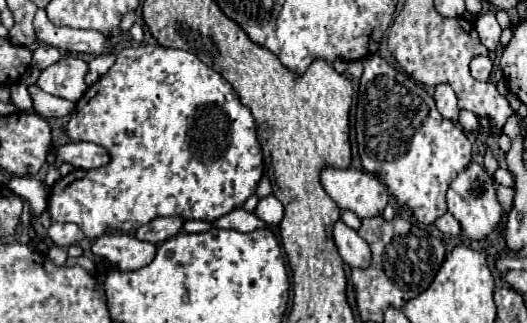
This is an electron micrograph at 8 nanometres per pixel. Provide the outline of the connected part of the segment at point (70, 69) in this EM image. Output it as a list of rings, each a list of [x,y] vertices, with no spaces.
[[[81,57],[59,59],[55,65],[41,71],[37,85],[45,93],[51,93],[51,95],[77,103],[87,89],[87,85],[85,85],[87,71],[89,71],[89,65]]]

